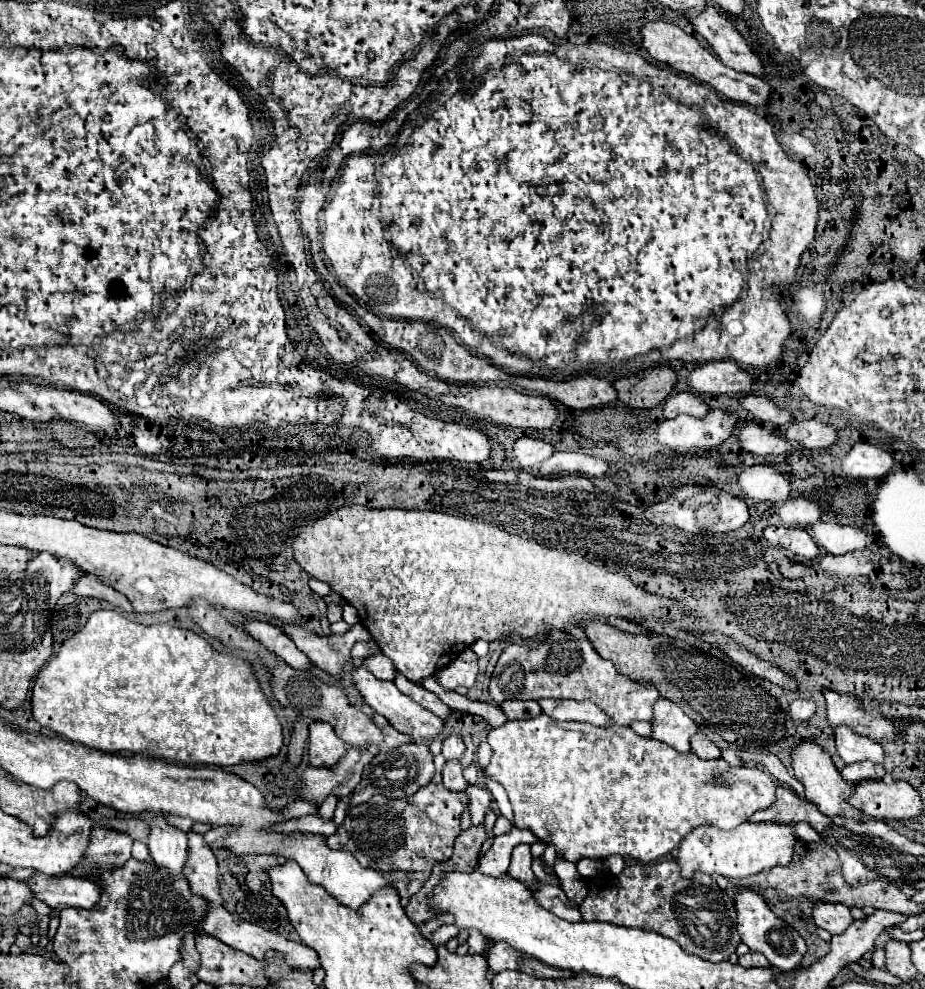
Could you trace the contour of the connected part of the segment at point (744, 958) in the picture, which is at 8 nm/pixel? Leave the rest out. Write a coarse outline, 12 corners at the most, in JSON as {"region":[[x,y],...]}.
{"region":[[761,953],[739,957],[741,967],[769,967]]}

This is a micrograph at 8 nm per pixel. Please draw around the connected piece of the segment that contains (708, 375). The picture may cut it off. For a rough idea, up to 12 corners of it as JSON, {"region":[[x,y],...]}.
{"region":[[735,361],[695,367],[691,393],[751,393],[753,377]]}

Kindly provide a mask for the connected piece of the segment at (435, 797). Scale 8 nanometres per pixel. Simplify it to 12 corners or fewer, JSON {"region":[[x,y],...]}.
{"region":[[467,793],[351,807],[325,839],[409,899],[451,857]]}

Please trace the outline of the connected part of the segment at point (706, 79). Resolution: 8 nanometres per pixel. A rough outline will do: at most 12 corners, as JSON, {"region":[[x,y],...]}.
{"region":[[647,23],[653,59],[767,109],[765,79],[725,67],[677,25]]}

